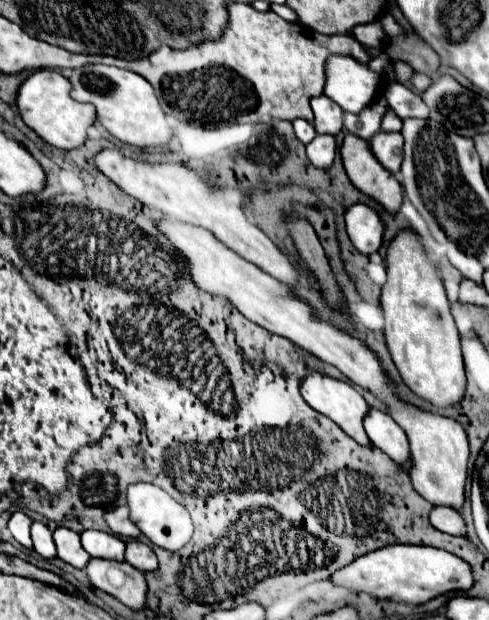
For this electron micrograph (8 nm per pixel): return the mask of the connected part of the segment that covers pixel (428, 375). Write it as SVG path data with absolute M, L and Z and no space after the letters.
M411 230L399 232L387 250L387 282L381 290L381 308L385 316L385 342L407 388L437 408L461 404L465 396L461 338L445 288L435 276L419 236Z

